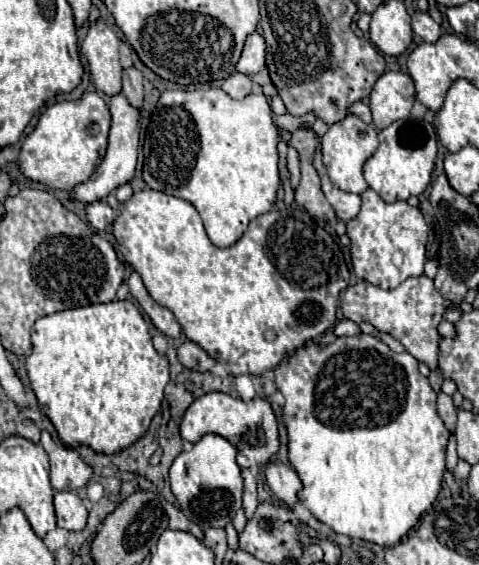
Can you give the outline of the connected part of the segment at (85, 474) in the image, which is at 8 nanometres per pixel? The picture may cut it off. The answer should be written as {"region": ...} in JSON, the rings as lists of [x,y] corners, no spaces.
{"region":[[[49,434],[41,436],[41,446],[51,460],[51,486],[55,490],[77,490],[87,486],[93,476],[93,468],[83,462],[77,450],[57,448]]]}

